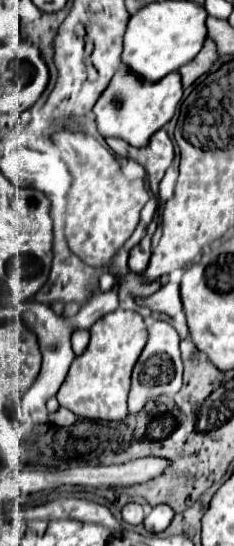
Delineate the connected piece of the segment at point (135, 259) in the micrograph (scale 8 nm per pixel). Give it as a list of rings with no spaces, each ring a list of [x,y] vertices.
[[[148,225],[148,233],[146,237],[130,251],[130,259],[128,259],[128,267],[134,273],[142,273],[146,271],[148,263],[150,263],[150,255],[152,255],[152,235],[156,231],[156,225]]]

